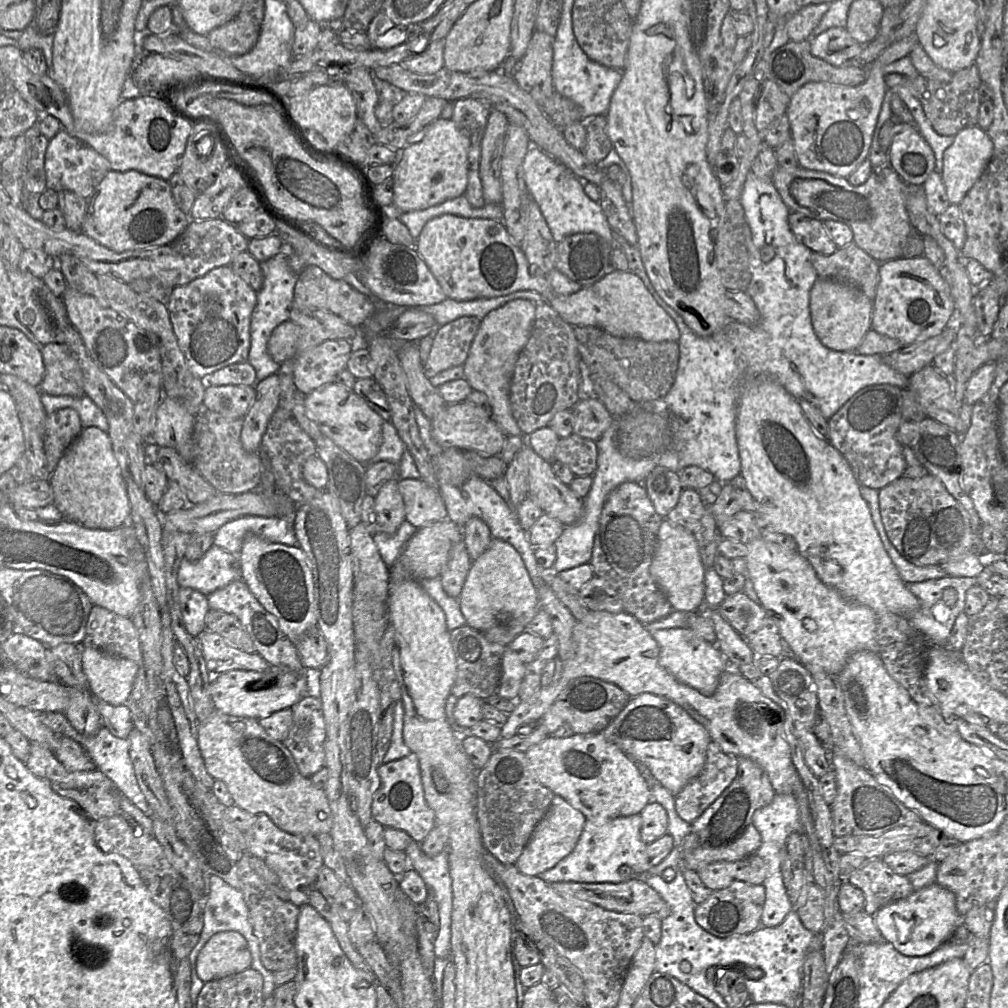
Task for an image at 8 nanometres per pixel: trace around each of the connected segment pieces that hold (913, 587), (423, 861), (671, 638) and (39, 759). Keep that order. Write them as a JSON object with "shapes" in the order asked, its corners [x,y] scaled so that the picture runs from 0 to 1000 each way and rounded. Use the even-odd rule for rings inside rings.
{"shapes":[[[[943,572],[924,574],[916,577],[899,578],[902,586],[913,596],[912,604],[902,611],[904,620],[917,628],[927,641],[940,641],[940,634],[949,611],[956,606],[958,586],[969,580],[968,572]],[[938,583],[946,583],[949,587],[948,598],[941,602],[935,595]]],[[[409,833],[402,843],[407,858],[420,871],[426,884],[430,884],[436,904],[436,923],[431,935],[431,946],[433,949],[443,949],[447,945],[447,909],[449,901],[448,872],[445,862],[443,843],[439,843],[433,849],[425,849],[418,842],[418,836]]],[[[665,623],[646,628],[655,643],[654,658],[674,677],[692,685],[698,690],[710,686],[715,669],[723,663],[723,657],[714,644],[694,632],[684,623]]],[[[30,735],[28,753],[23,756],[31,767],[47,775],[55,787],[74,795],[91,813],[98,813],[118,808],[122,788],[112,775],[99,764],[68,765],[56,752],[52,744],[46,739],[35,735]]]]}

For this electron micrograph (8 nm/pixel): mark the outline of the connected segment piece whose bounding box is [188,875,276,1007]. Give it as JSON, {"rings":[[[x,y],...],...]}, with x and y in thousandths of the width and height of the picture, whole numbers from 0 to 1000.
{"rings":[[[210,868],[208,869],[208,886],[204,890],[204,896],[202,898],[202,903],[200,905],[200,911],[202,915],[202,919],[198,928],[198,931],[187,948],[188,956],[189,956],[189,969],[190,976],[188,982],[188,988],[190,997],[195,998],[196,988],[202,978],[202,974],[197,970],[195,966],[195,951],[196,948],[204,938],[204,936],[208,933],[208,931],[216,926],[221,924],[234,924],[243,930],[246,935],[247,942],[249,944],[250,961],[256,963],[261,969],[261,986],[263,991],[271,988],[274,977],[272,976],[272,967],[269,963],[265,962],[259,953],[259,944],[257,939],[257,935],[255,930],[251,925],[251,920],[247,913],[246,901],[243,896],[241,886],[239,883],[231,881],[227,877],[225,877],[218,870]]]}

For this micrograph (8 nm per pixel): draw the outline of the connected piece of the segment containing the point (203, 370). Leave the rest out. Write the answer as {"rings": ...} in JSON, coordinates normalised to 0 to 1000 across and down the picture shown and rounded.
{"rings":[[[227,263],[208,268],[181,284],[171,286],[165,302],[173,331],[188,368],[201,376],[228,361],[245,358],[248,346],[248,317],[255,301],[255,290],[234,273]]]}

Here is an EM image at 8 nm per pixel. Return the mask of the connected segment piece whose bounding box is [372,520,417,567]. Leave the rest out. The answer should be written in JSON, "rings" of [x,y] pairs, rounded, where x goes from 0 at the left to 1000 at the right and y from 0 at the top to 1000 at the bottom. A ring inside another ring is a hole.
{"rings":[[[402,516],[391,530],[374,528],[369,532],[378,554],[385,563],[388,563],[394,557],[398,557],[404,563],[403,555],[399,552],[399,546],[413,526],[412,522]]]}

